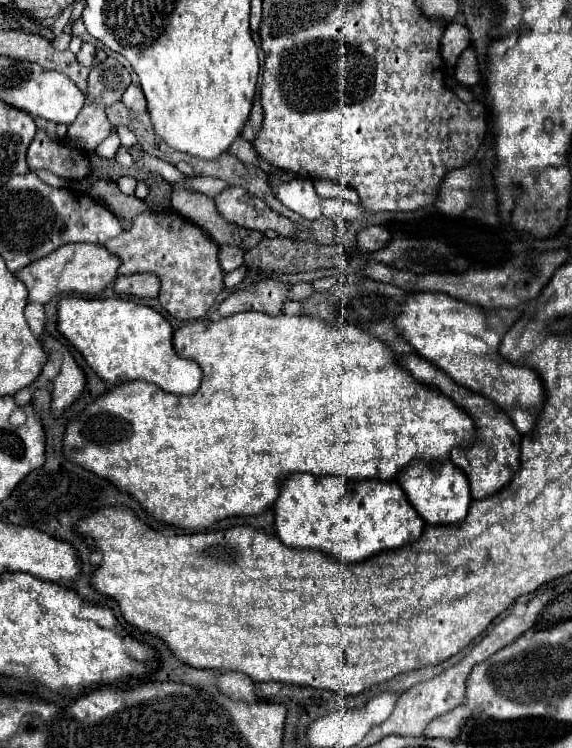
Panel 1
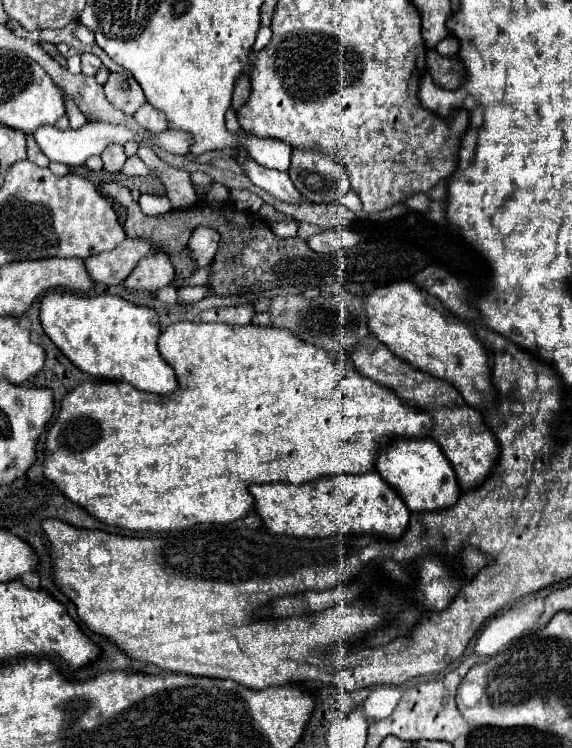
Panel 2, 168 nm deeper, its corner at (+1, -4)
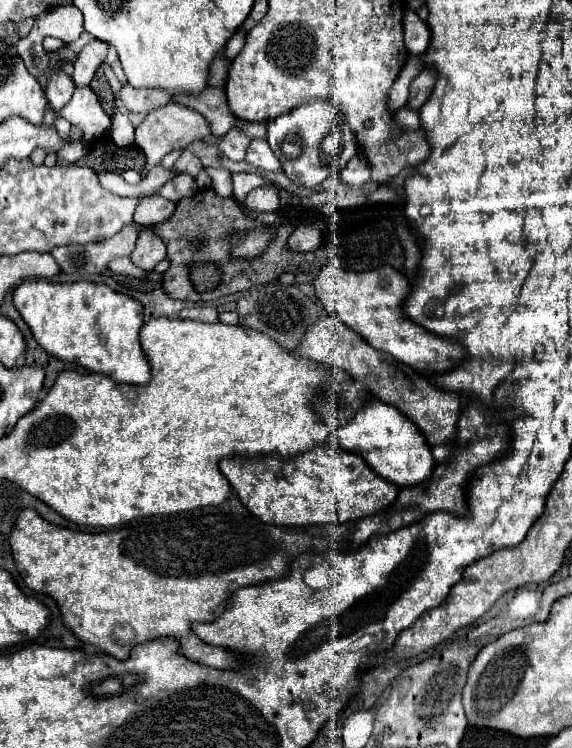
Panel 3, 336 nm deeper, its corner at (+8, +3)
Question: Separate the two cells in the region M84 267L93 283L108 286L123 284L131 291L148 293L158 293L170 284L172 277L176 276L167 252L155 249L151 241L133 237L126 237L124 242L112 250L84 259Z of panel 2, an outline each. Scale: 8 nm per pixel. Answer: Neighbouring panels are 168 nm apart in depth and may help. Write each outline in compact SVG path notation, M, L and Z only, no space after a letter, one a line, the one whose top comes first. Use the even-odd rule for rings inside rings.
M126 237L116 248L84 259L84 267L93 283L108 286L123 284L139 260L154 249L151 241Z
M154 249L139 260L132 273L124 280L123 286L131 291L158 293L167 287L175 276L175 268L169 261L169 254Z

